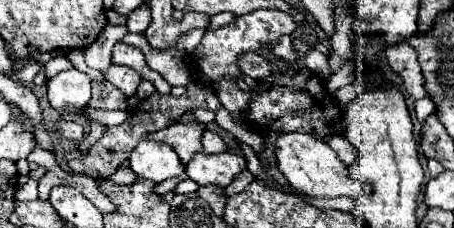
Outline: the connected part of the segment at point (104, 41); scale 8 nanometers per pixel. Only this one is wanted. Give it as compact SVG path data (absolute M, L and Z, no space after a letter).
M107 24L103 28L103 34L99 34L99 38L85 48L85 62L89 68L95 68L99 72L109 70L111 66L111 50L113 46L127 34L125 26L111 26Z

